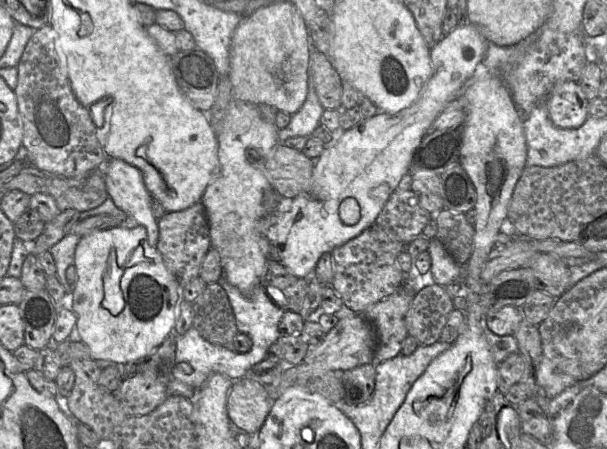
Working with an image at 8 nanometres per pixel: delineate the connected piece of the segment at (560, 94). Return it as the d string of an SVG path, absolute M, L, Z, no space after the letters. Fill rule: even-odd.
M565 80L557 83L547 98L548 114L554 125L573 129L588 118L589 100L578 82Z

